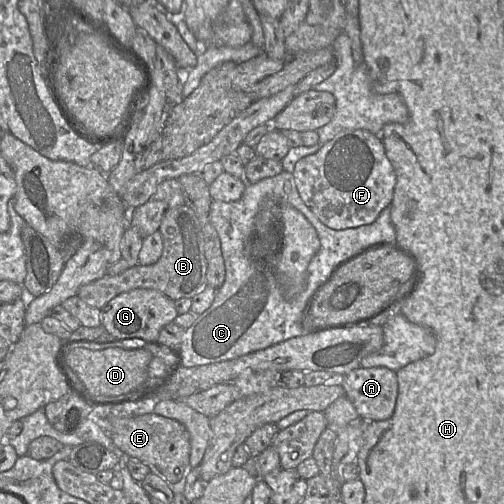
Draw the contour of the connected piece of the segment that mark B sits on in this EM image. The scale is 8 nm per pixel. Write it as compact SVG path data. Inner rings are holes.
M186 204L168 208L163 215L159 231L162 235L163 251L156 263L138 263L120 274L105 275L82 285L77 295L88 305L101 309L118 294L136 288L157 290L174 301L180 298L193 298L200 293L208 285L207 261L204 254L204 234L196 213Z

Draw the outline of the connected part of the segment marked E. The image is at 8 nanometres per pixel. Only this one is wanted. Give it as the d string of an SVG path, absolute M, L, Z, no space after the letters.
M154 412L139 416L101 416L103 429L126 459L152 463L171 485L181 485L190 467L190 437L186 427L177 420Z

